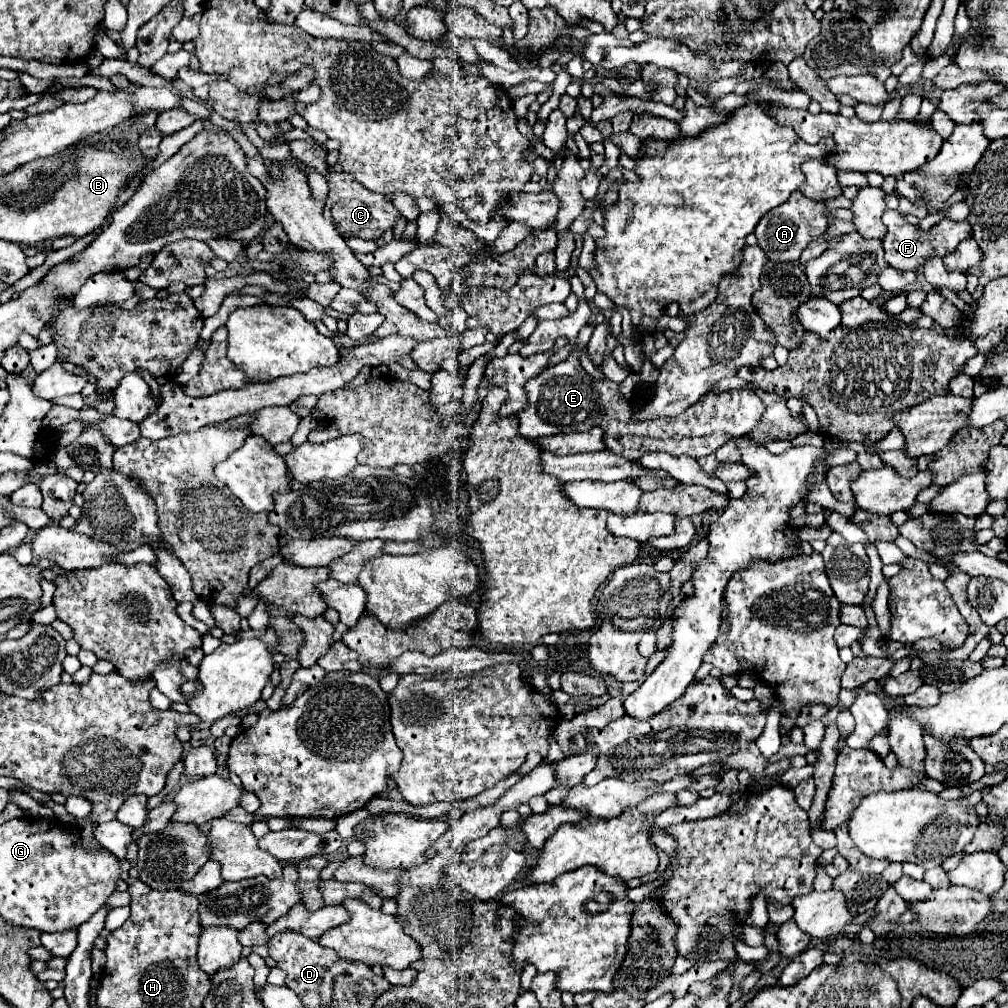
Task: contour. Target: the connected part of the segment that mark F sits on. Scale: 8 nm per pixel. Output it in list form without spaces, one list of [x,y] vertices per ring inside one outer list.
[[[887,211],[883,215],[883,223],[887,225],[887,235],[883,237],[883,249],[885,249],[885,257],[887,263],[899,271],[915,271],[919,269],[927,259],[931,257],[945,257],[949,253],[953,253],[957,249],[957,245],[965,239],[969,239],[973,235],[971,223],[965,221],[951,221],[951,219],[943,219],[941,223],[933,225],[929,231],[923,231],[919,227],[909,225],[899,211]]]

